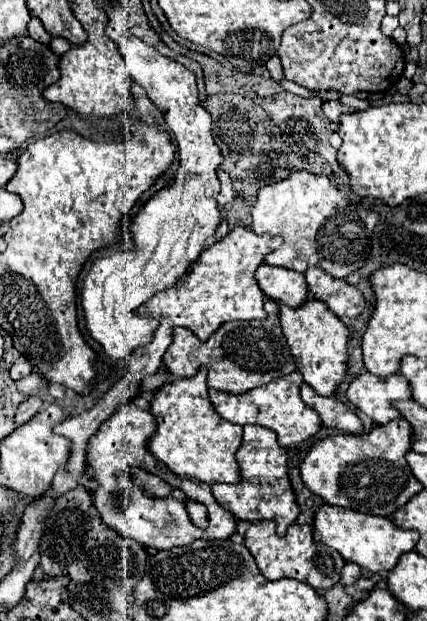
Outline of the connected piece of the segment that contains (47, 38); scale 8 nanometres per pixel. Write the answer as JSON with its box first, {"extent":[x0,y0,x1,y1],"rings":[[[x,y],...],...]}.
{"extent":[29,17,51,45],"rings":[[[31,17],[31,23],[29,23],[29,37],[33,37],[35,41],[39,41],[43,45],[51,43],[51,35],[43,29],[43,25],[39,23],[39,19],[35,19],[35,17]]]}

